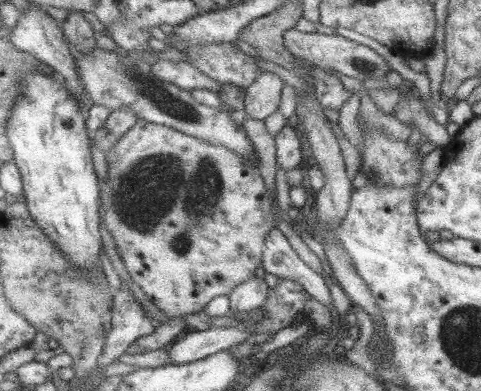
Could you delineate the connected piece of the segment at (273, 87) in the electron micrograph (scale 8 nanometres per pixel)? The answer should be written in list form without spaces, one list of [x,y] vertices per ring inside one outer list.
[[[264,71],[245,91],[247,116],[264,120],[270,114],[274,114],[282,104],[284,84],[284,80],[278,74]]]

